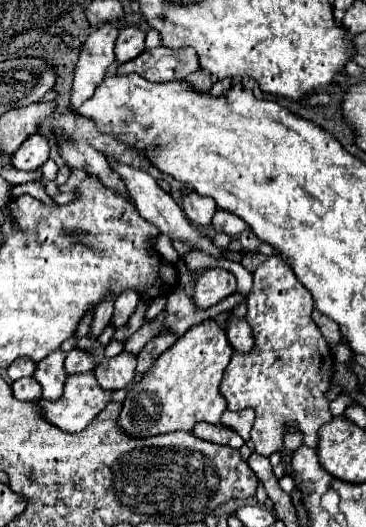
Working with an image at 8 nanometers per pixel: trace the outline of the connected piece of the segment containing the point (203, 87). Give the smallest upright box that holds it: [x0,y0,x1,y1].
[186,69,212,93]

